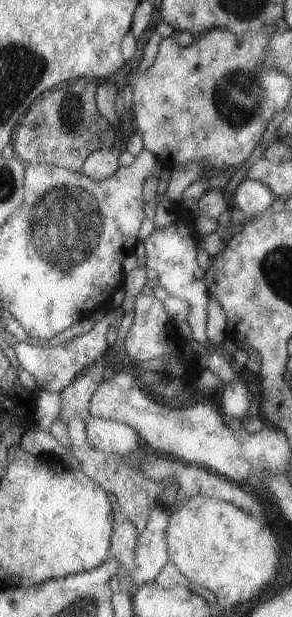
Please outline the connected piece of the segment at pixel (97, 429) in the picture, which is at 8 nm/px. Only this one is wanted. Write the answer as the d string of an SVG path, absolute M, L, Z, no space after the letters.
M96 417L85 420L85 439L93 449L107 455L128 455L142 446L136 431L130 426Z

